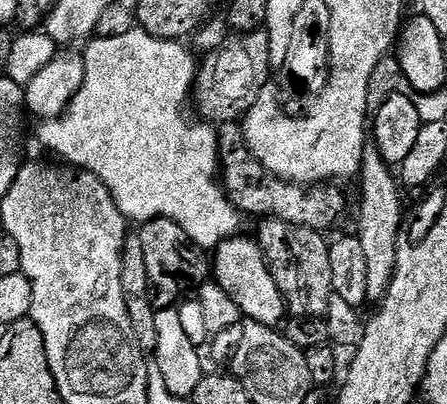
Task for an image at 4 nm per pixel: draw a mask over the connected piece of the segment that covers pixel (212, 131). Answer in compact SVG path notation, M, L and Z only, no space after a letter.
M135 29L131 33L123 33L123 37L93 37L88 40L87 46L84 48L85 72L83 73L83 85L79 89L79 93L75 93L75 97L71 101L71 105L57 119L47 119L40 124L41 128L37 131L37 139L49 151L54 151L58 155L58 160L64 161L66 164L72 165L83 171L90 171L99 179L111 193L111 197L115 201L115 205L119 209L119 213L123 213L126 220L137 222L137 225L144 225L150 219L170 219L175 221L175 225L179 225L179 229L183 229L183 233L187 233L187 237L191 237L191 241L202 249L215 249L218 244L225 239L232 239L234 235L242 230L241 222L243 216L229 203L229 198L225 195L225 189L221 186L219 178L219 156L217 153L217 132L218 128L212 122L198 121L188 119L185 116L185 102L190 102L191 96L194 94L194 83L197 80L199 63L193 60L191 52L185 48L186 44L181 41L172 39L156 39L148 35L146 31Z

